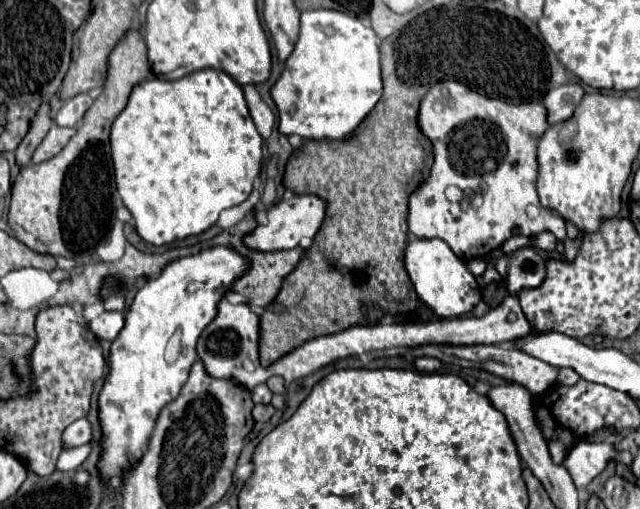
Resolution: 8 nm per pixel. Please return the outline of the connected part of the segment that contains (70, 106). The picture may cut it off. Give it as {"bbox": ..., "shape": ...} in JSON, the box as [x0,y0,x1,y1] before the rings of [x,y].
{"bbox":[56,93,92,127],"shape":[[[80,93],[72,99],[68,99],[62,109],[56,115],[56,123],[60,127],[76,127],[80,123],[80,119],[84,117],[84,113],[90,109],[92,105],[92,97],[88,93]]]}

